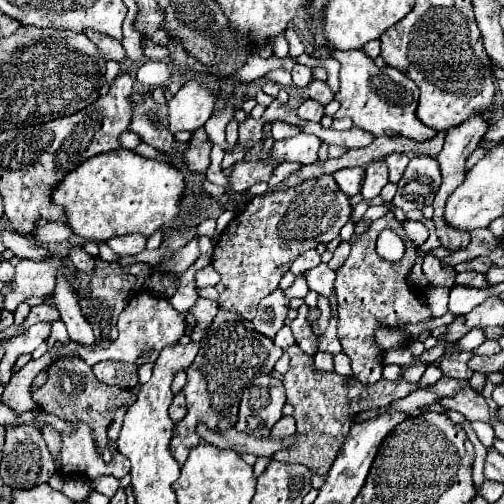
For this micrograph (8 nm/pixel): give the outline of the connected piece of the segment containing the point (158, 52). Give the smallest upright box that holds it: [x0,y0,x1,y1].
[142,35,170,61]

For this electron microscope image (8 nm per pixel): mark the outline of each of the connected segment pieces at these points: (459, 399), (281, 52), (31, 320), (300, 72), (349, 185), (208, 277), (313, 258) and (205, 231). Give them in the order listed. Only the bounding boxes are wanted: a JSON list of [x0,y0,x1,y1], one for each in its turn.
[[438,387,490,421],[270,33,288,57],[13,304,61,336],[292,65,312,87],[332,167,364,197],[196,265,220,287],[290,249,320,277],[197,219,216,239]]

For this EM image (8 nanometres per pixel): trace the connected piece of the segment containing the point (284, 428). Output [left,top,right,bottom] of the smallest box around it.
[270,417,296,439]

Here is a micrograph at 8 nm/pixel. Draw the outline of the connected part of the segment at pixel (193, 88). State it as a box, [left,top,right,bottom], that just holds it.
[168,81,214,131]

